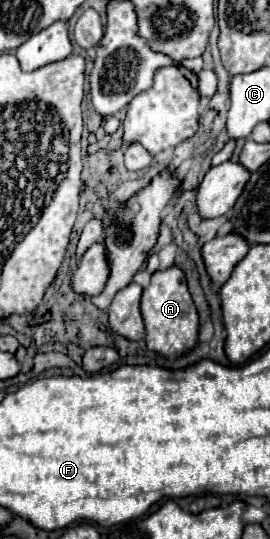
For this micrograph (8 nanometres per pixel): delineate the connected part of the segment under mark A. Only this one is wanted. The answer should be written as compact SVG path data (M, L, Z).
M169 266L165 270L157 270L151 276L151 284L143 290L141 296L141 314L147 328L145 340L149 350L159 352L163 356L171 356L175 352L187 352L197 344L199 314L187 288L185 272L181 268Z

